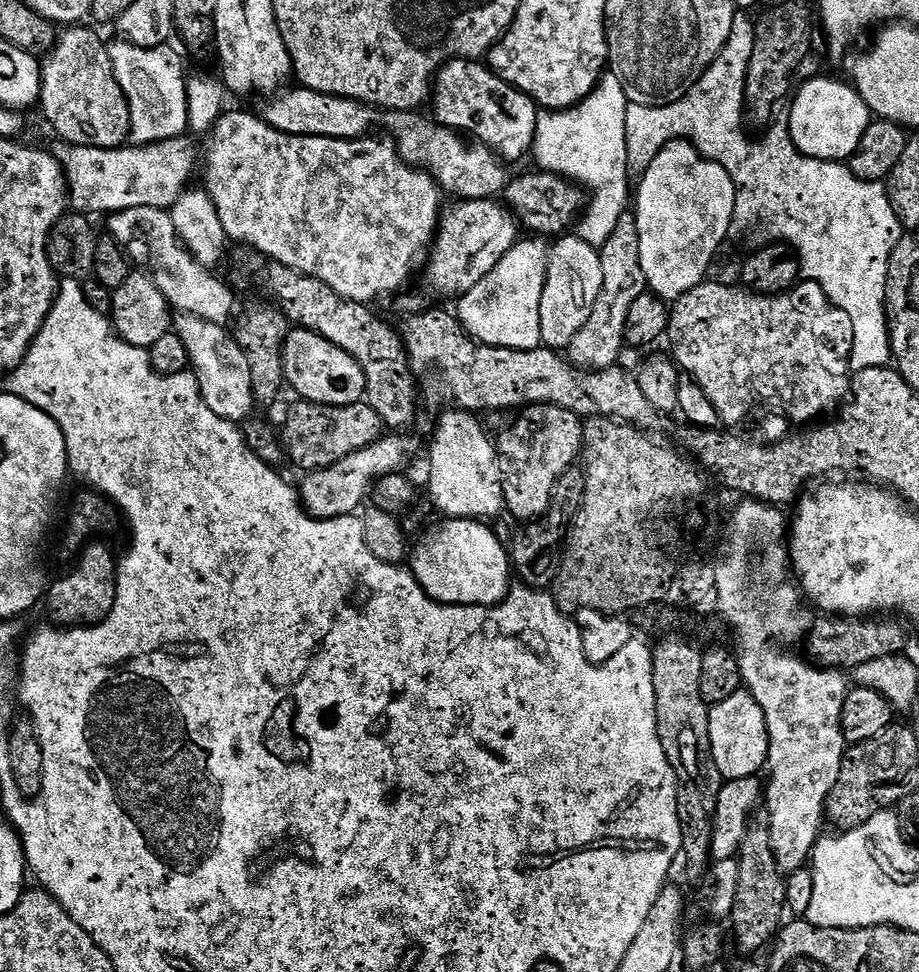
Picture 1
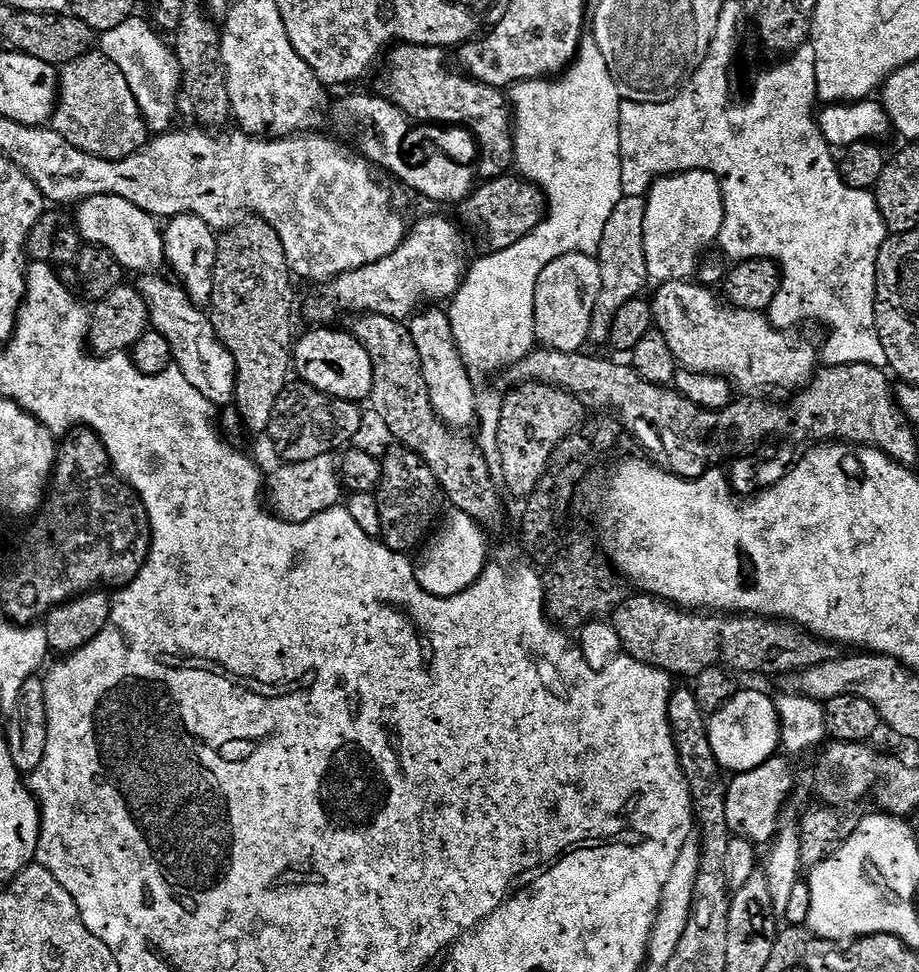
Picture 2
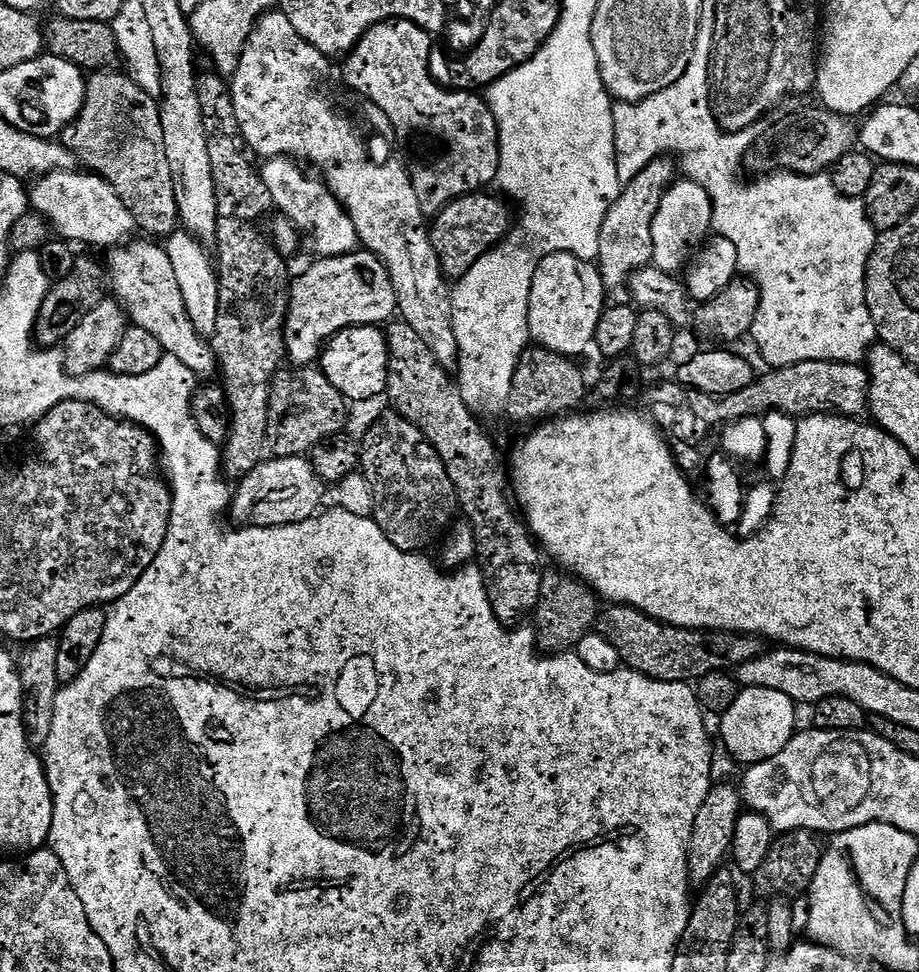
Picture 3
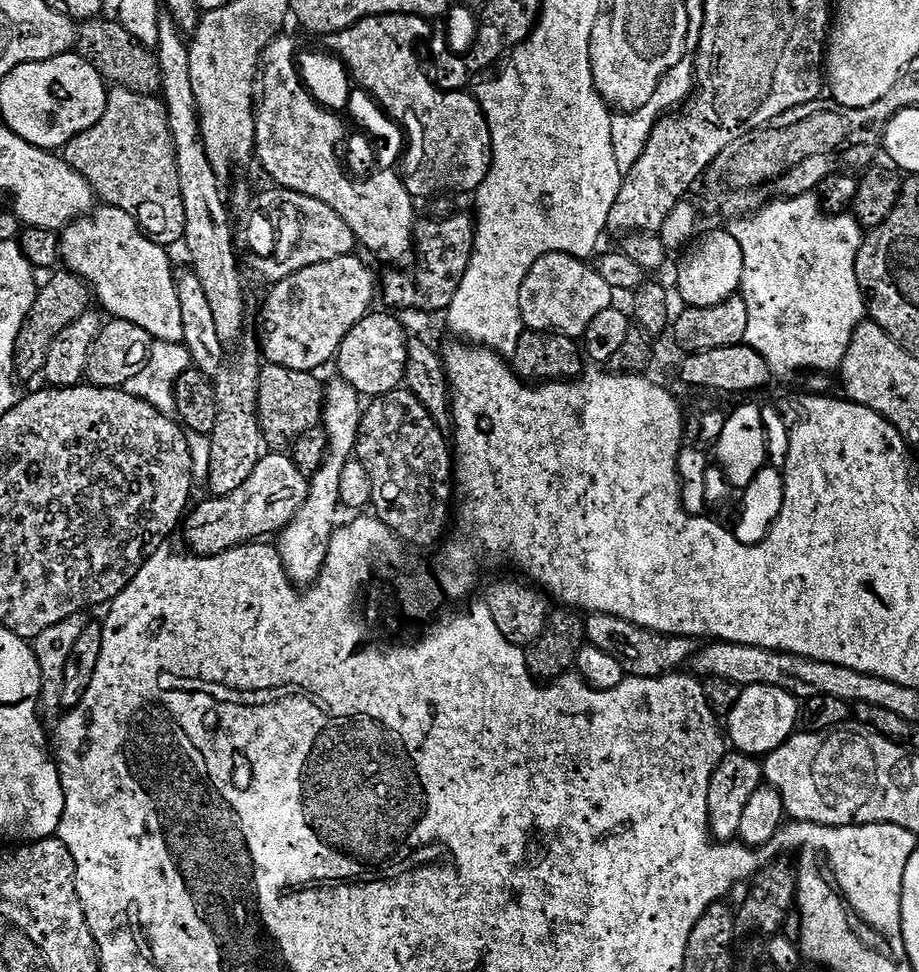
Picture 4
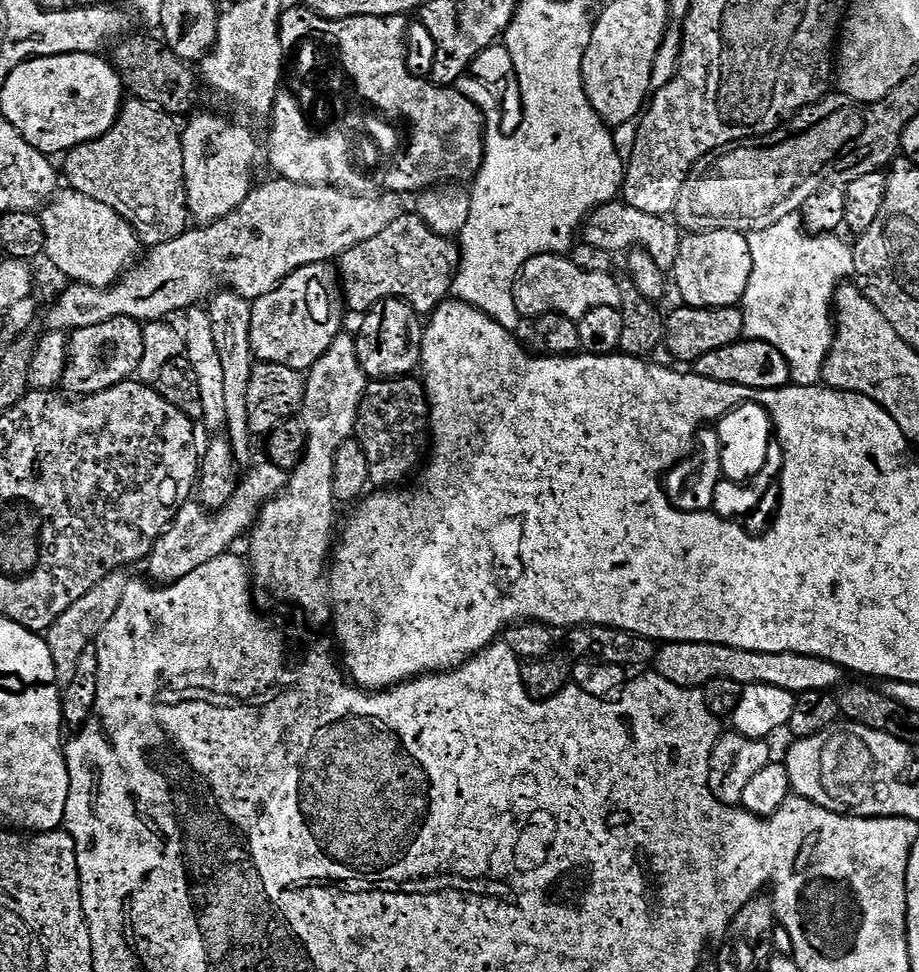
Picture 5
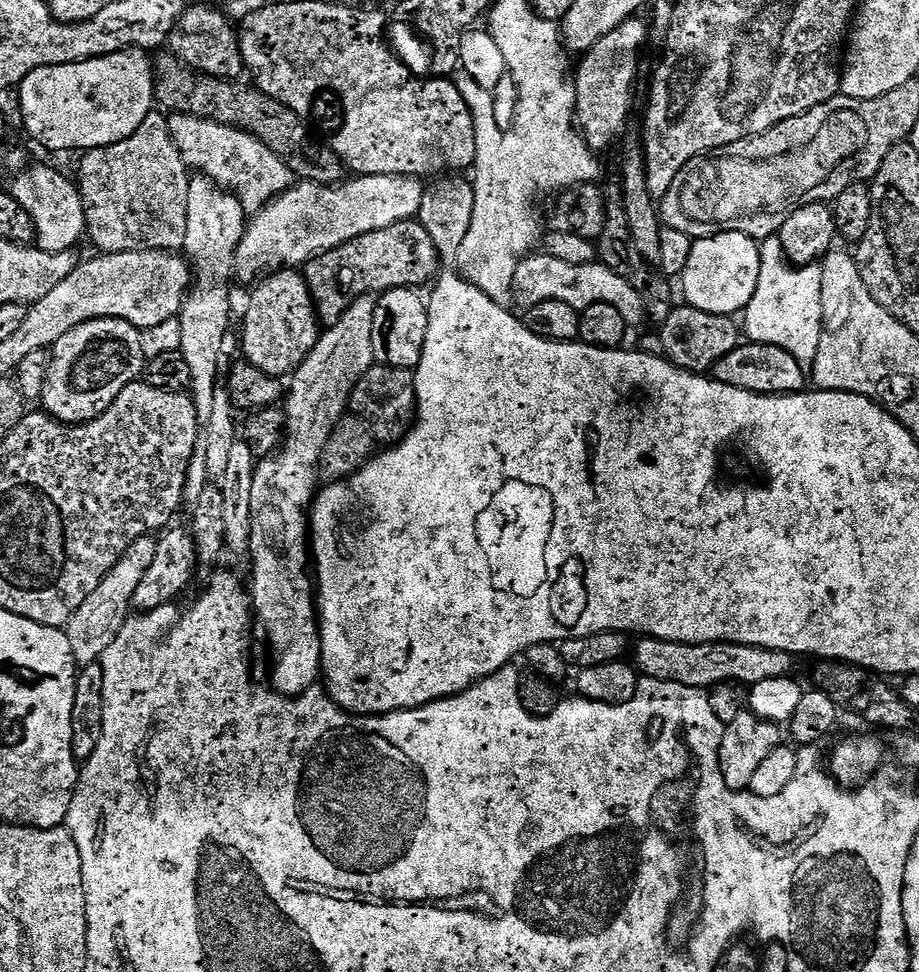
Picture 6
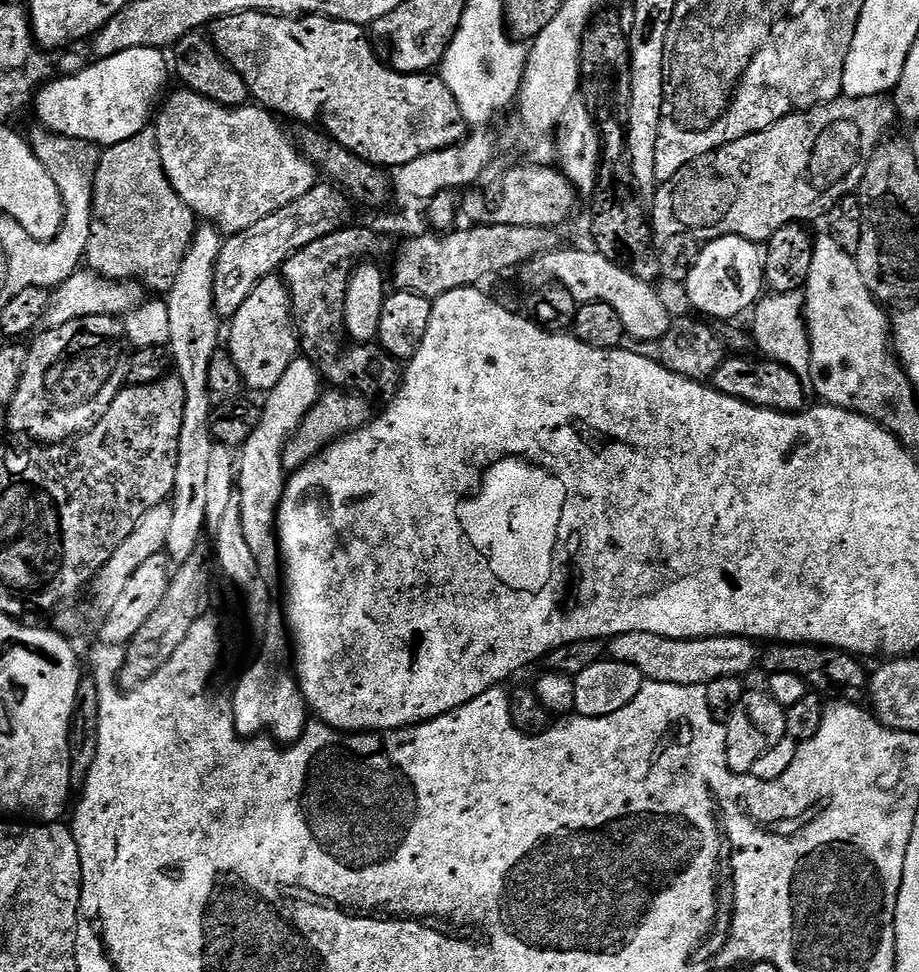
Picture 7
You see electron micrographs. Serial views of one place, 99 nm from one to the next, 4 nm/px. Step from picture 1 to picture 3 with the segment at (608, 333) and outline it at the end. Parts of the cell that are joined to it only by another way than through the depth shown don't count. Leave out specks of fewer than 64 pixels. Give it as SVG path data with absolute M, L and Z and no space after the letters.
M661 158L651 160L629 184L623 185L620 197L610 206L606 214L606 222L602 222L600 235L600 255L598 267L600 276L604 279L605 289L623 289L629 277L639 268L646 268L652 264L654 254L654 238L652 237L652 223L654 214L658 214L658 206L662 202L664 193L673 183L671 159Z

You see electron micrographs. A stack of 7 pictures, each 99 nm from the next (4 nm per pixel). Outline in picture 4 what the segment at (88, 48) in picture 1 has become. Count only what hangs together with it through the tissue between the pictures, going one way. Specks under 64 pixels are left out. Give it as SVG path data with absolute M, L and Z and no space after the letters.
M113 87L108 93L106 110L90 130L82 130L70 142L64 145L62 155L71 166L88 183L97 197L105 205L118 210L126 210L136 219L140 229L155 244L165 246L179 245L186 230L186 206L182 206L182 186L178 178L175 144L171 138L167 120L167 110L163 99L156 96L134 94L134 90Z

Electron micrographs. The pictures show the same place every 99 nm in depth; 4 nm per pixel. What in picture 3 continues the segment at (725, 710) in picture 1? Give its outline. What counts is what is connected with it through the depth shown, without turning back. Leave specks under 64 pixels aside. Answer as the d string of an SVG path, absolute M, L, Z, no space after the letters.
M768 687L741 689L733 706L720 718L720 732L727 750L744 766L774 757L785 749L797 731L796 708L796 702L781 691L770 690Z

